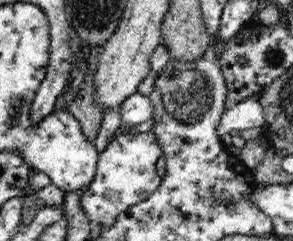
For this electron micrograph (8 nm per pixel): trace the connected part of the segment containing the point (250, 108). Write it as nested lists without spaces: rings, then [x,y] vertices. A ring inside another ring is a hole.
[[[250,96],[225,110],[216,128],[221,139],[227,139],[231,130],[244,131],[264,125],[263,108],[259,104],[259,97]]]

